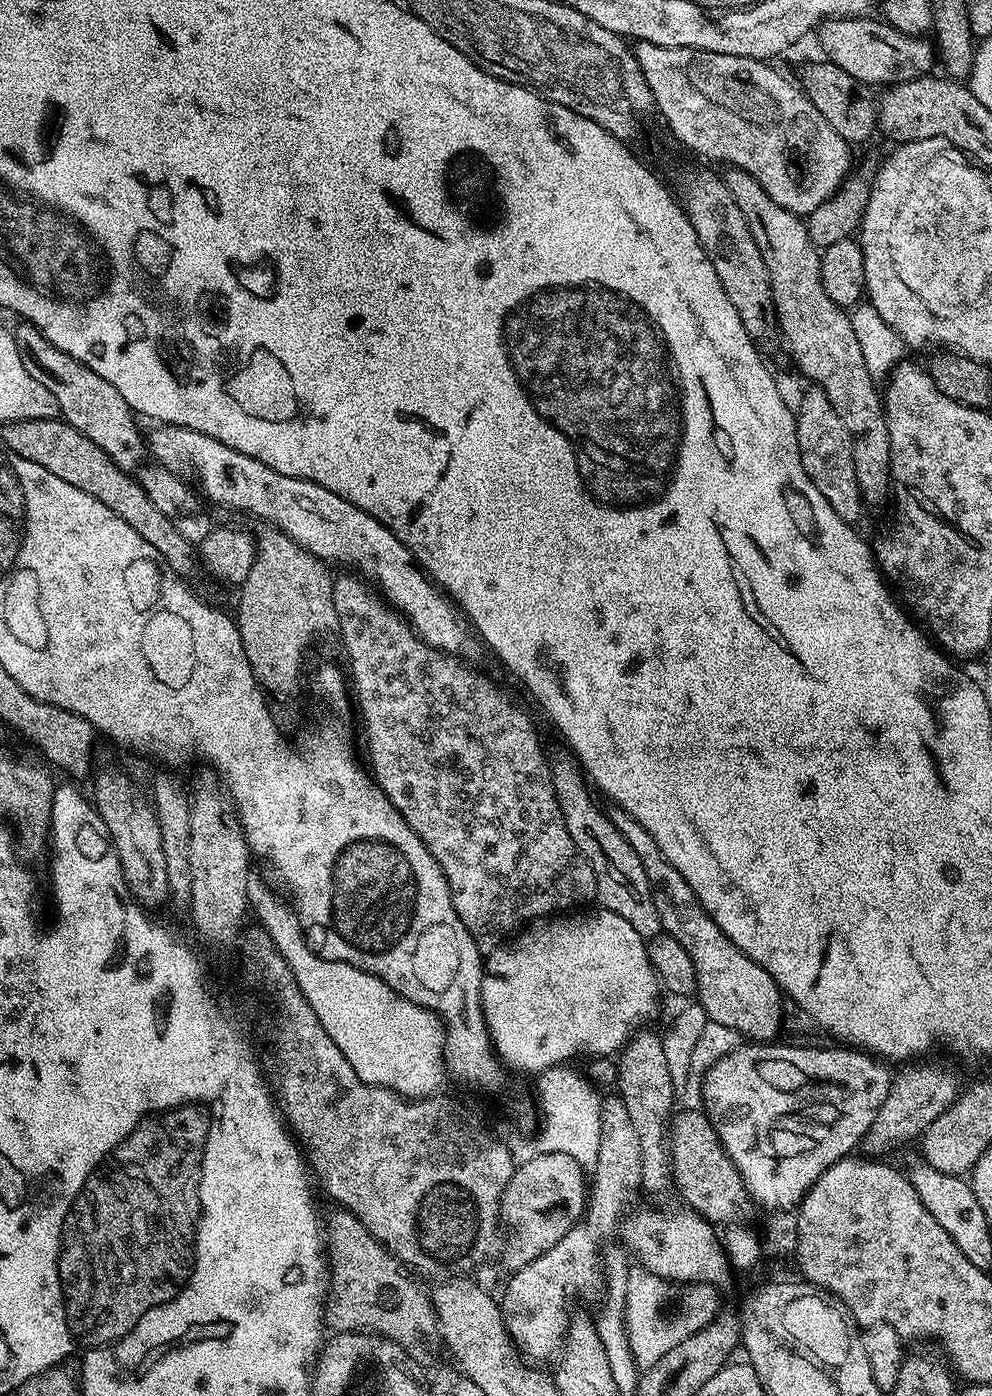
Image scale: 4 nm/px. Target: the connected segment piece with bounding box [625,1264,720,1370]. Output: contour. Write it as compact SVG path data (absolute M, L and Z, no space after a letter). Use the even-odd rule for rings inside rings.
M639 1264L631 1265L626 1291L625 1324L633 1358L642 1370L654 1365L663 1354L672 1350L690 1334L704 1328L720 1312L717 1289L713 1285L699 1283L687 1287L690 1289L682 1298L681 1309L675 1318L668 1322L660 1310L664 1304L666 1288L668 1288L667 1283L660 1276L645 1270Z

